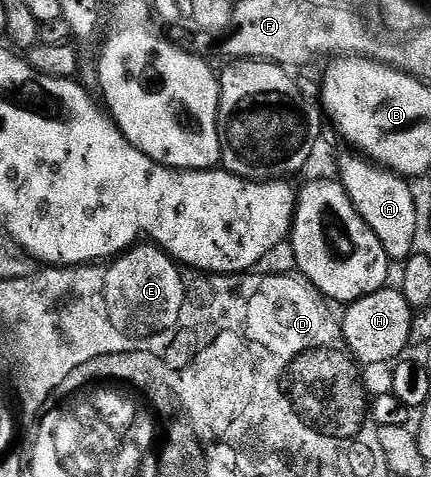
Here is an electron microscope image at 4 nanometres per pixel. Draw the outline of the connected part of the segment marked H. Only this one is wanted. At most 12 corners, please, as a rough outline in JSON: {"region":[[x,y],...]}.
{"region":[[400,289],[348,304],[341,328],[358,364],[404,356],[415,308]]}

